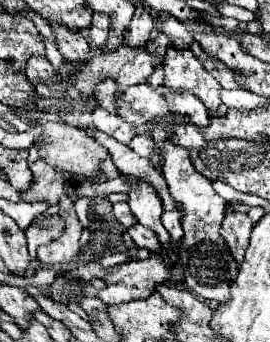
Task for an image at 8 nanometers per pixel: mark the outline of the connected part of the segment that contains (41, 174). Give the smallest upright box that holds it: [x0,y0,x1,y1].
[22,148,68,204]

